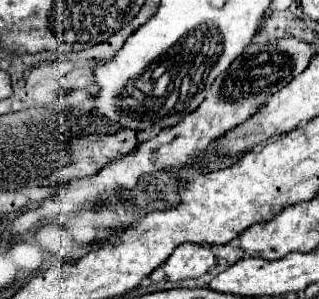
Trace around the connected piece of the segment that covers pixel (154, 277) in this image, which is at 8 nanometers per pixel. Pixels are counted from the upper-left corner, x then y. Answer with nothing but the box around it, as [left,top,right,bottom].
[149,243,215,283]

